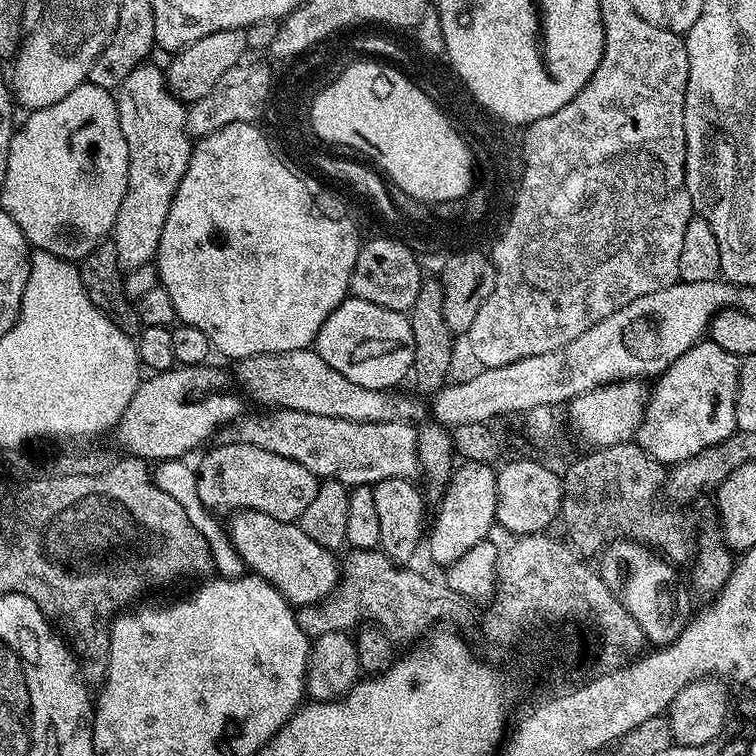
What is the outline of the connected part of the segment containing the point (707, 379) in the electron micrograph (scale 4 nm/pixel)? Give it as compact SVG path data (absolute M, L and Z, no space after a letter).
M701 338L655 377L656 385L651 385L648 393L635 443L660 464L671 466L730 438L737 431L736 386L740 361L737 353L722 350L711 338Z

